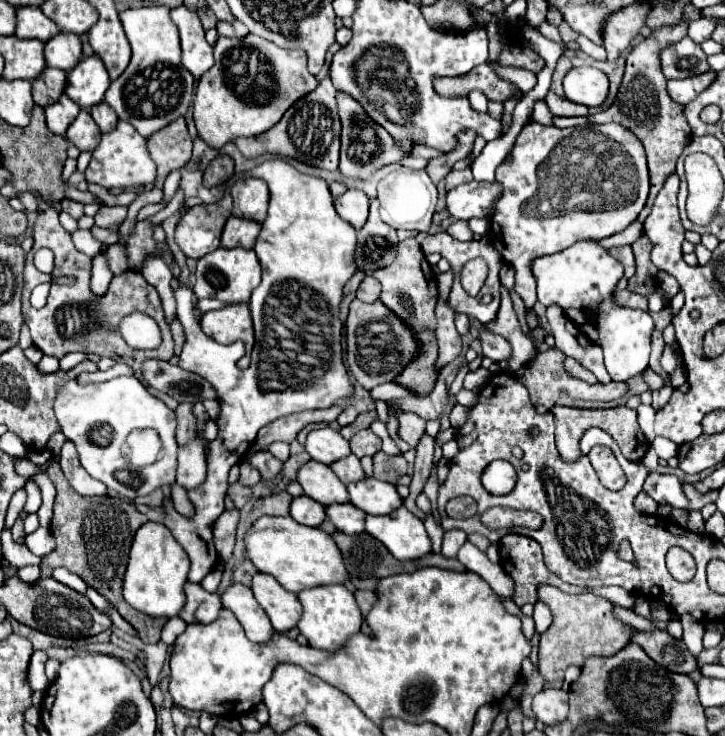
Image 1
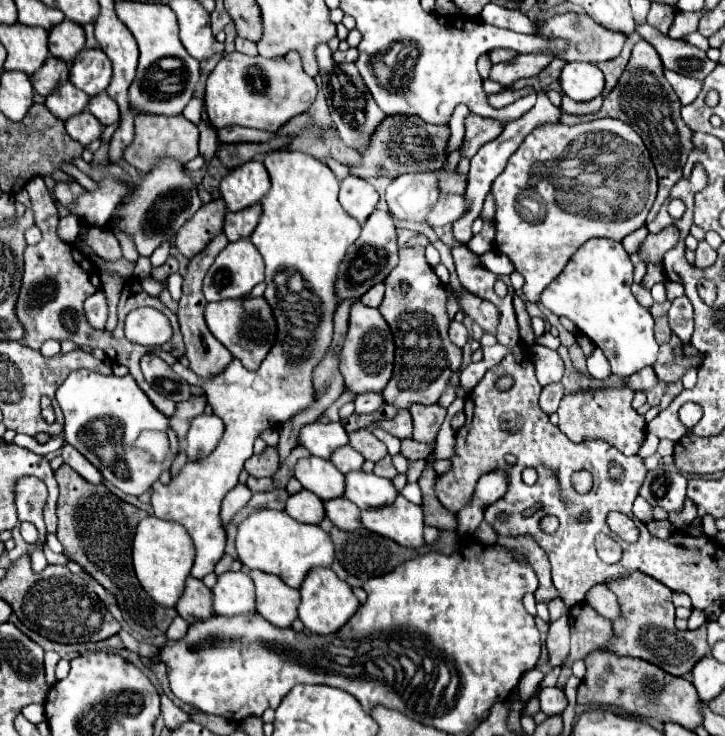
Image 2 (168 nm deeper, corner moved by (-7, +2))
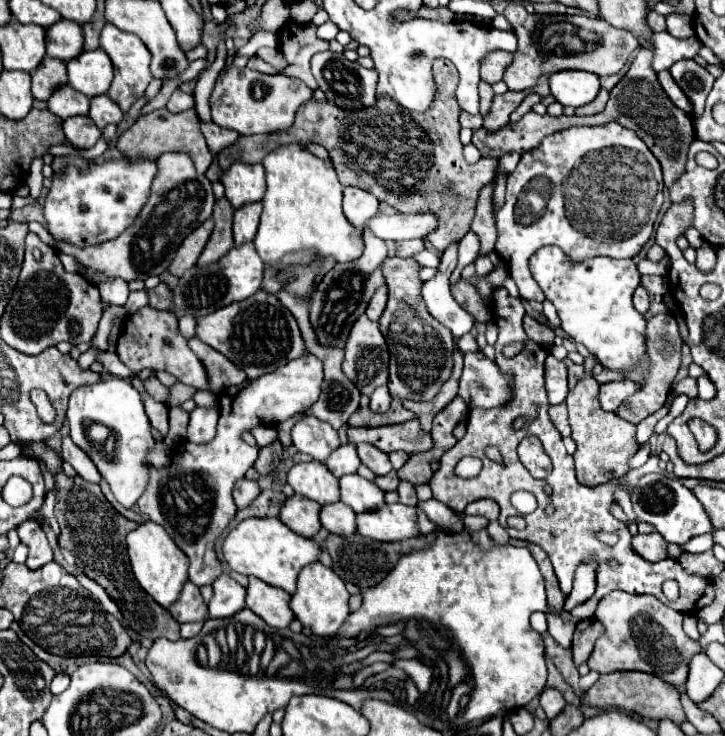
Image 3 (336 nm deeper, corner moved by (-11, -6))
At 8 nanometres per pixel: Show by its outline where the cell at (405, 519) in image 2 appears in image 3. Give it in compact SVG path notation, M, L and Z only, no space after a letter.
M385 504L383 508L357 514L357 532L379 542L399 542L419 536L417 512L405 504Z

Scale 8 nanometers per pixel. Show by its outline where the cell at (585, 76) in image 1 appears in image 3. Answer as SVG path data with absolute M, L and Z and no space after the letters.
M563 70L549 76L551 96L563 106L579 108L591 102L597 96L599 88L599 78L583 70Z

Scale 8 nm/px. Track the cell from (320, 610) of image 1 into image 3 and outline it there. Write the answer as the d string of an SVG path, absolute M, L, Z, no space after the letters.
M313 562L309 566L305 566L299 576L297 576L297 590L295 594L291 594L289 600L289 608L293 610L295 618L309 628L313 634L317 636L333 636L339 626L345 622L345 618L349 616L349 592L345 590L343 580L327 566L323 566L321 562Z

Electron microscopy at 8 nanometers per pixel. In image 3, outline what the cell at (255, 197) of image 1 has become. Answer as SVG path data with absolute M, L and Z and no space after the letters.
M235 162L223 172L221 184L225 186L225 196L233 208L259 202L265 194L265 170L261 164Z

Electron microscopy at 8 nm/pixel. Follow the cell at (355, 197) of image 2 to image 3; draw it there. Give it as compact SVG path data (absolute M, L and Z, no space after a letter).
M353 186L343 190L343 212L353 226L363 226L369 218L373 218L377 214L377 206L379 200L371 192Z

